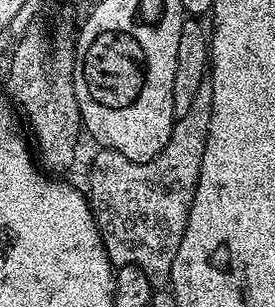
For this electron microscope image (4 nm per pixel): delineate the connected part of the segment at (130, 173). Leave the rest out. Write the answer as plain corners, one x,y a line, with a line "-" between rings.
209,78
202,82
184,117
175,119
174,128
168,137
168,145
147,163
128,161
124,153
116,153
103,147
95,150
90,159
90,212
98,223
98,232
106,246
106,252
115,268
136,265
148,277
150,286
162,289
170,283
172,261
176,261
176,249
184,241
192,201
196,197
196,185
200,181
200,169
204,165
204,149
208,145
208,133
212,125
212,85

